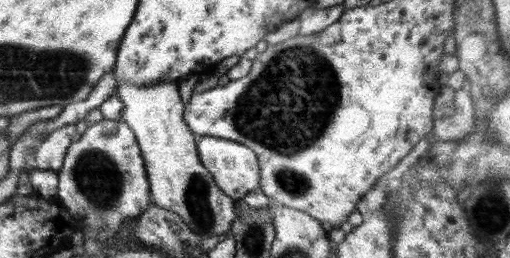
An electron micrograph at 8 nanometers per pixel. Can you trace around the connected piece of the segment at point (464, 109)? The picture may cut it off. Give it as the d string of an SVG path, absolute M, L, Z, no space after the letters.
M468 87L454 90L454 113L434 119L432 135L436 141L462 142L475 127L475 107Z

